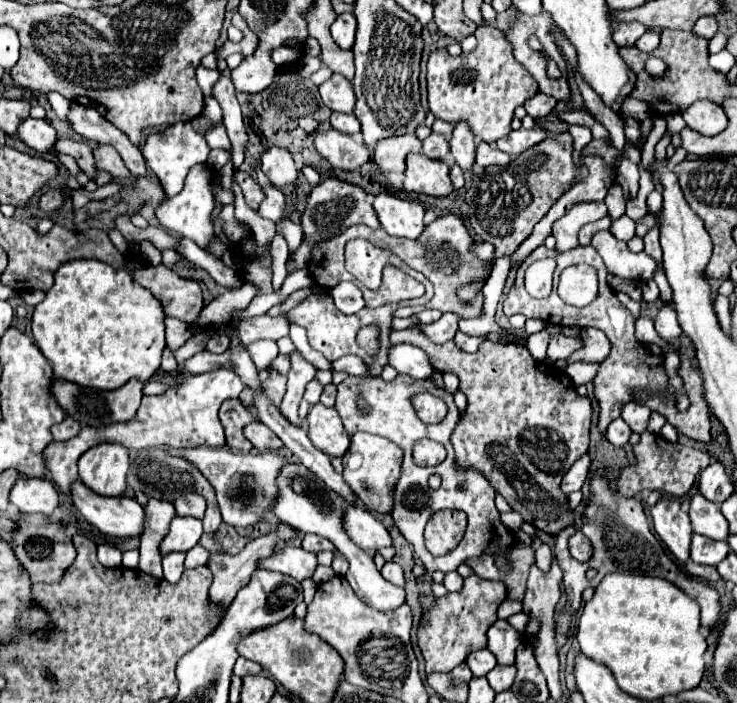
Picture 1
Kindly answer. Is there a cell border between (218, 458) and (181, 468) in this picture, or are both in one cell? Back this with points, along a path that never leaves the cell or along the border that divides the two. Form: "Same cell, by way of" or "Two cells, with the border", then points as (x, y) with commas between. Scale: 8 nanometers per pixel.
Two cells, with the border (167, 449), (171, 455), (190, 460), (193, 465), (198, 467), (199, 471), (203, 472), (207, 481), (211, 483), (215, 490), (222, 522)

